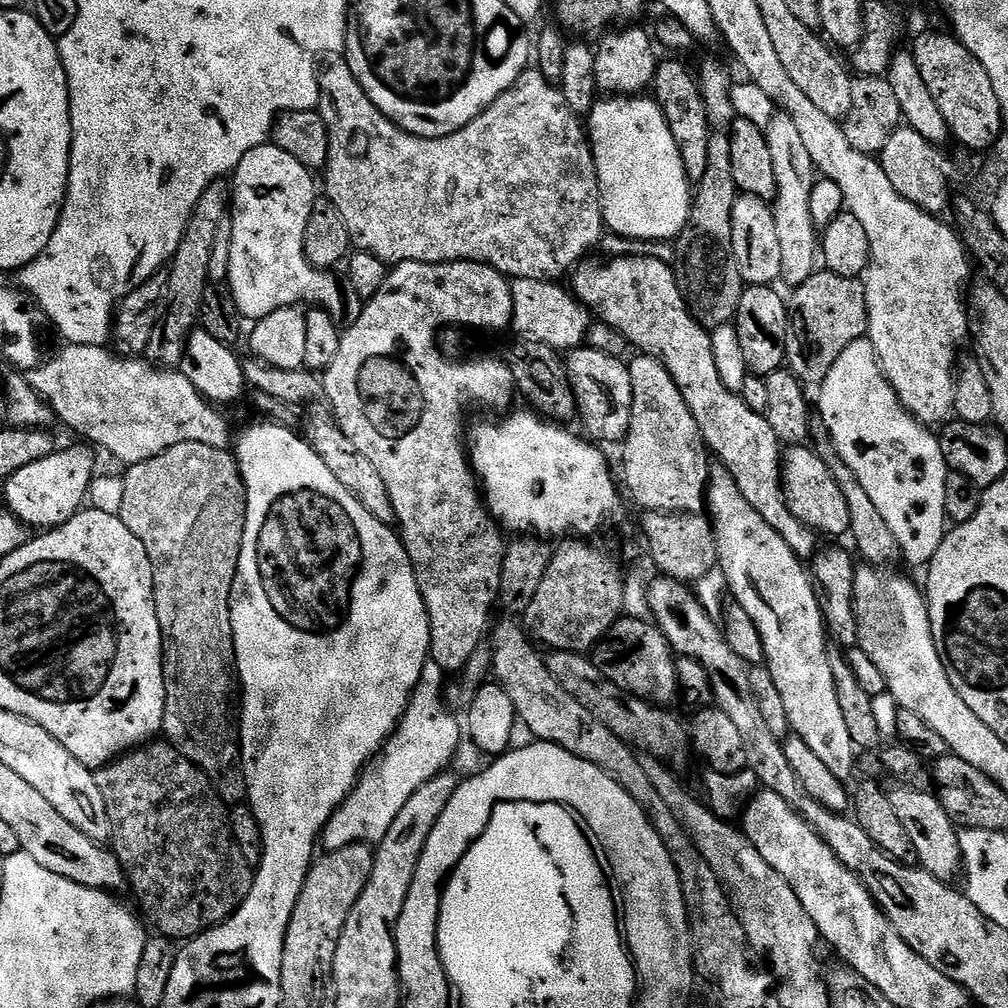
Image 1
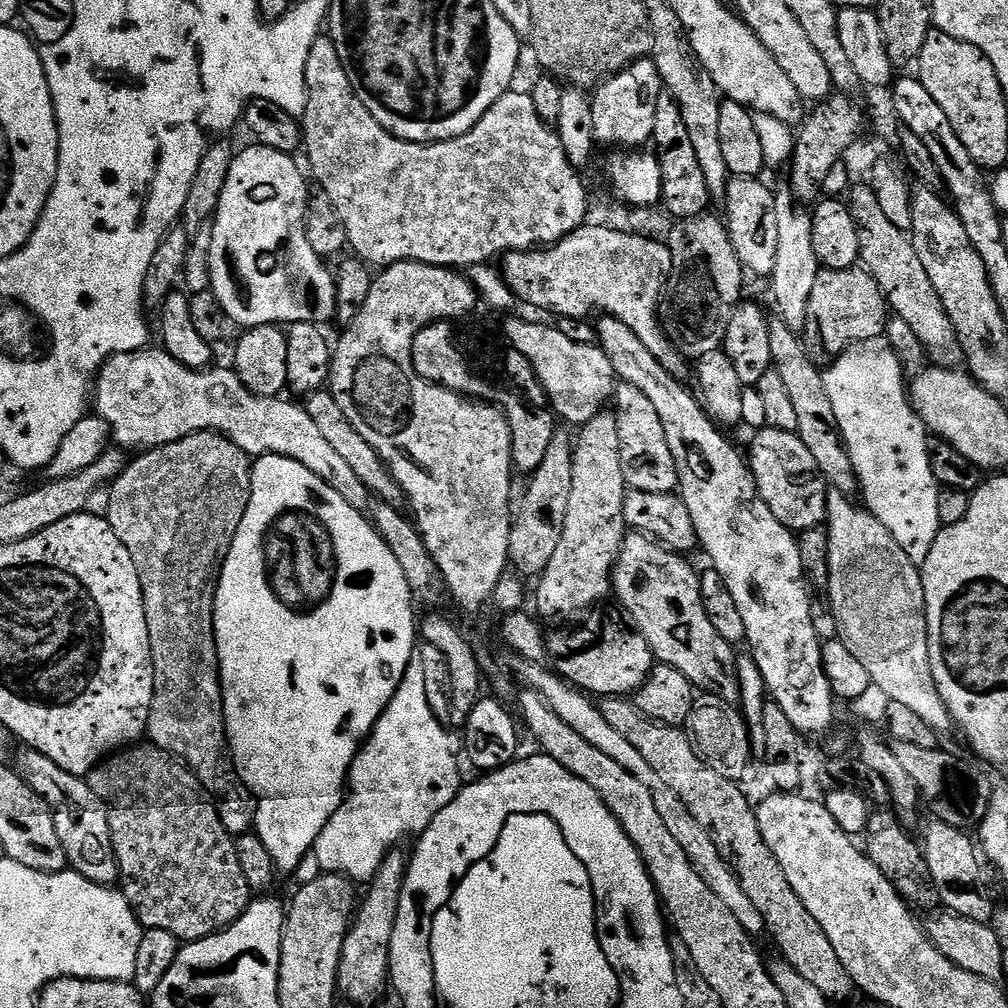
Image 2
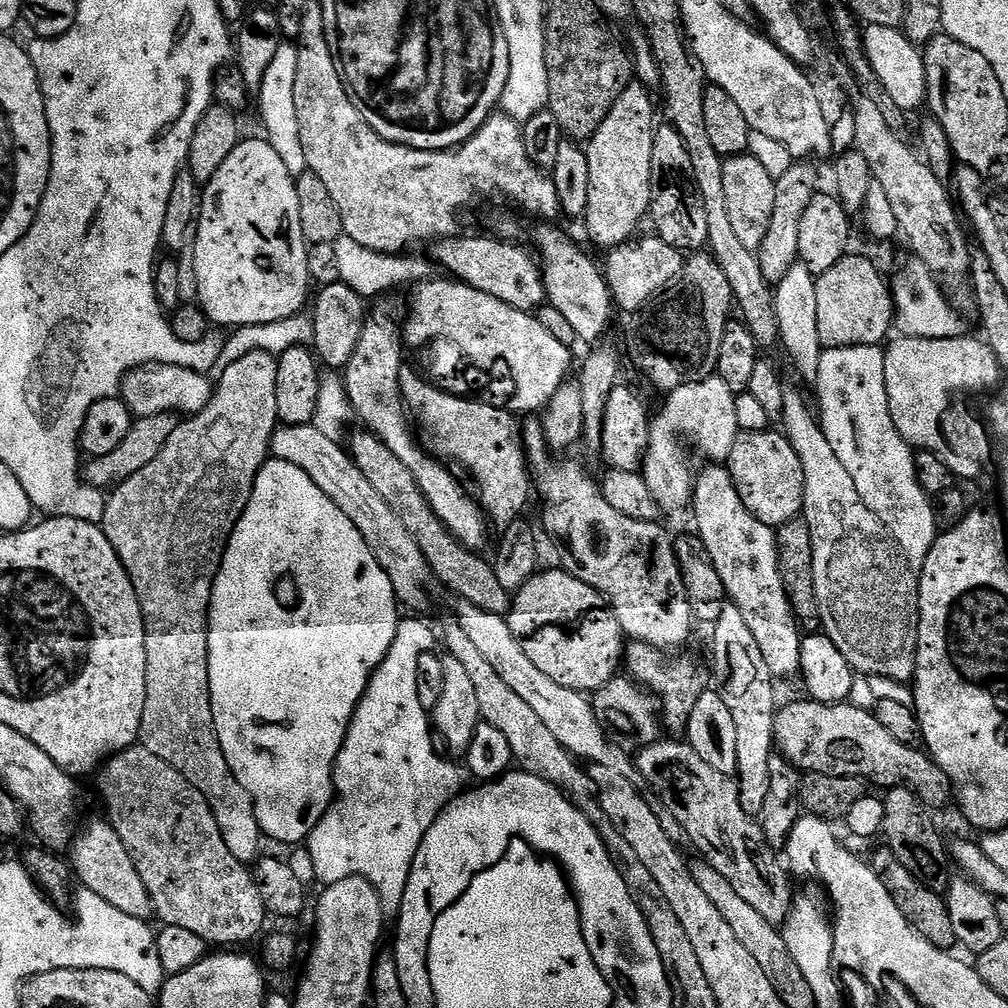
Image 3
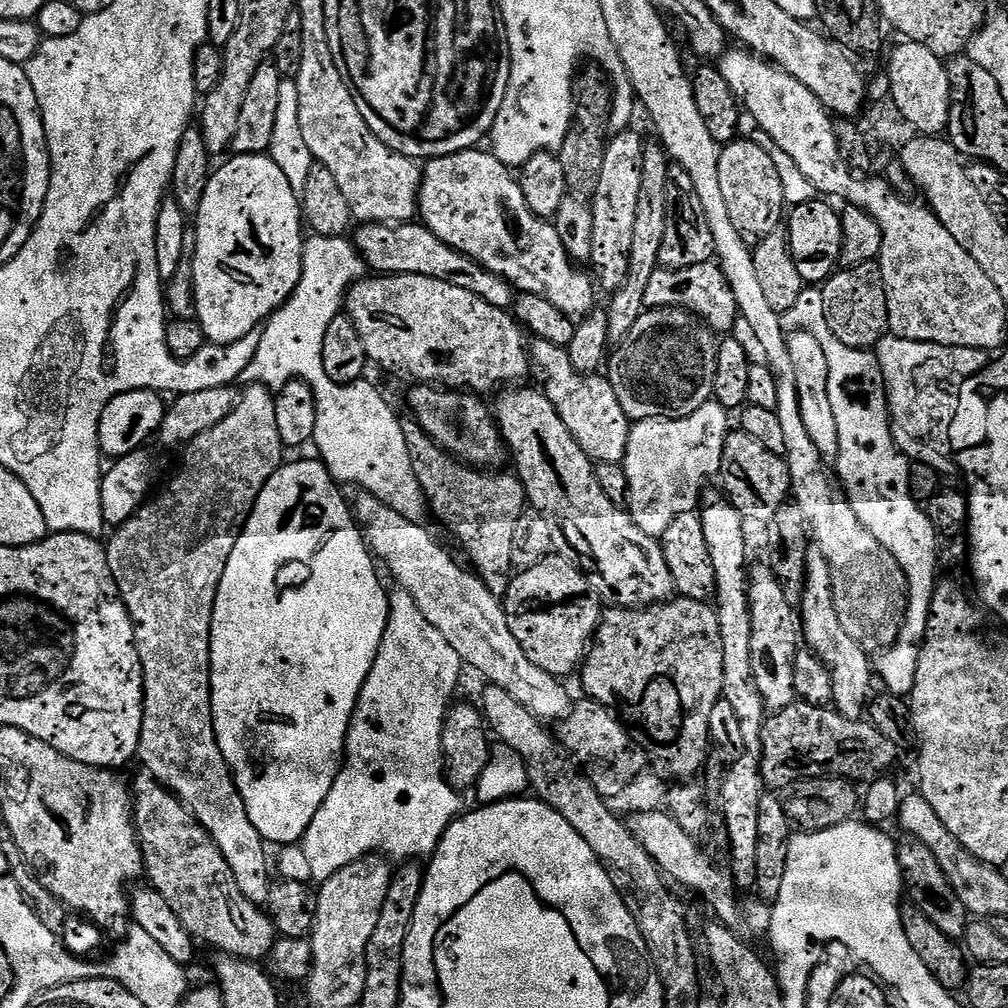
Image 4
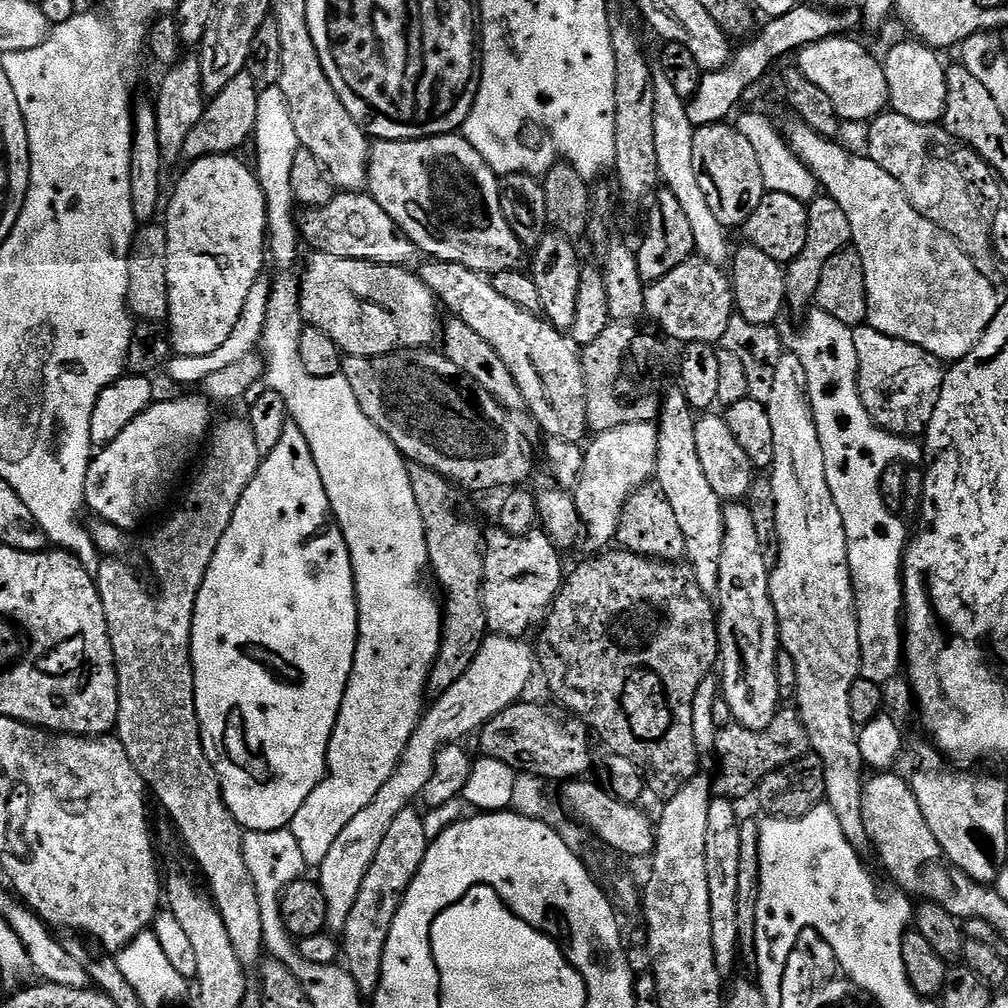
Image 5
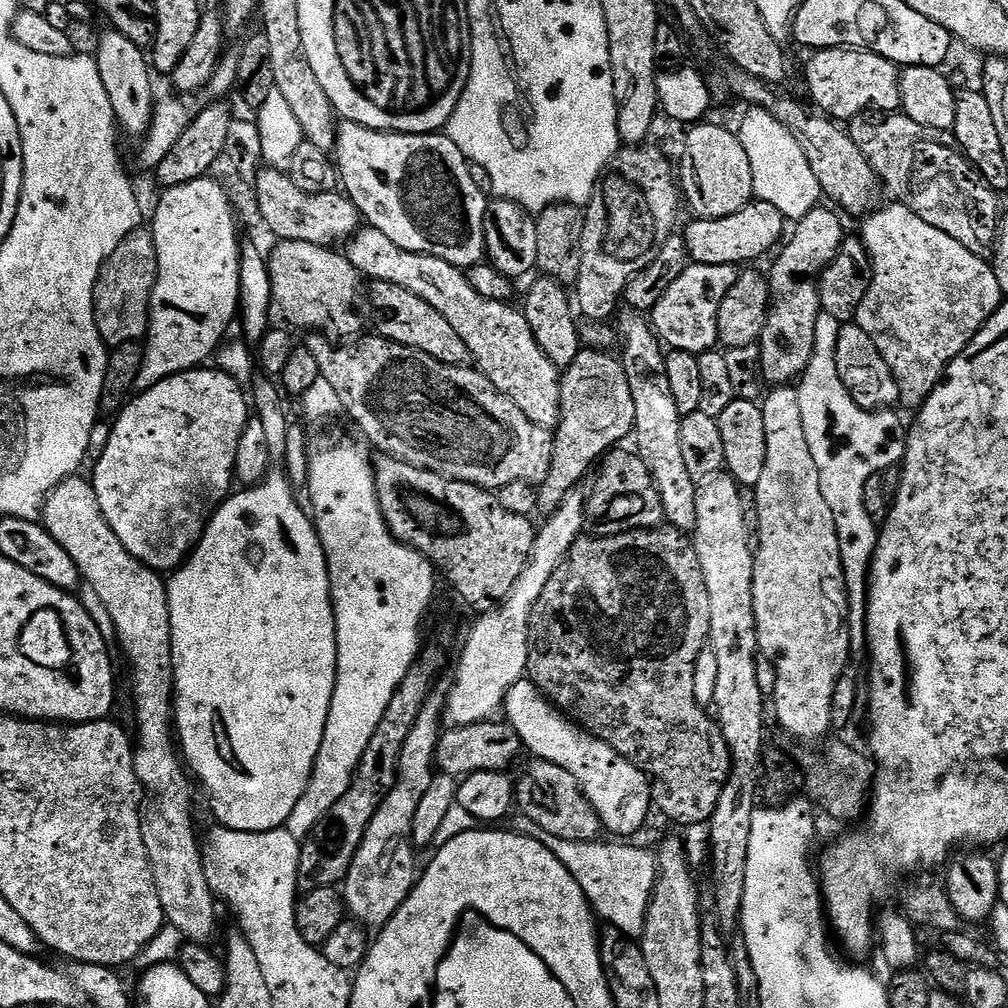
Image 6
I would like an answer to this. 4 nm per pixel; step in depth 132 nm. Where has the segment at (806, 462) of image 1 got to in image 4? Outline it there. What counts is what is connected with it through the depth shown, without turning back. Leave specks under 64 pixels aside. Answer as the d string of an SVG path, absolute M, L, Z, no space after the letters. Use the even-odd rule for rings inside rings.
M739 430L732 431L723 437L718 448L720 480L724 483L723 491L726 493L727 499L741 510L772 507L775 509L777 506L783 505L789 499L792 483L788 473L787 459L766 450L766 446L762 446L762 442L750 438L750 434Z

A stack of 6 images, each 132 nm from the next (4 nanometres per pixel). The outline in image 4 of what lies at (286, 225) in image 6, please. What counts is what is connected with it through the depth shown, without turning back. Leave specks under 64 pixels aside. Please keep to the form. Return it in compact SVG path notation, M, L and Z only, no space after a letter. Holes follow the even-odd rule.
M364 222L354 235L354 243L362 253L365 265L372 264L377 273L391 274L409 272L422 274L430 278L438 278L450 282L454 286L462 286L462 290L470 290L470 294L478 294L490 306L511 309L514 304L514 292L503 276L495 276L488 268L483 268L477 260L454 250L442 238L438 238L420 222Z

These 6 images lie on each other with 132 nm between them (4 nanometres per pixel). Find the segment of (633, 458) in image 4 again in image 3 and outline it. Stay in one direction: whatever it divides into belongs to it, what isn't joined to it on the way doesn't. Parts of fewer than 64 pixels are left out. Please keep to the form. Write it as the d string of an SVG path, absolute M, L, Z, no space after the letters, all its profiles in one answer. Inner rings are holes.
M719 374L708 376L702 382L683 384L667 393L664 409L651 417L642 475L661 513L680 512L683 508L685 511L692 502L694 471L684 449L683 436L689 436L712 459L709 461L727 461L730 450L734 450L736 437L741 433L734 414L736 397L737 393L726 386Z

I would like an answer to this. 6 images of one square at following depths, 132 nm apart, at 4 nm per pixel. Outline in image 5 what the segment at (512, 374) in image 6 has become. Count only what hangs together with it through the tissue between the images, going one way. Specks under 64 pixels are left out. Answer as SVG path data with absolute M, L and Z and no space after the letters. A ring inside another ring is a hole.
M442 260L424 263L428 264L418 268L421 282L433 292L445 309L448 307L452 311L449 313L455 319L466 322L470 330L475 330L482 339L490 342L490 346L494 346L494 350L498 350L498 358L502 358L502 362L506 362L506 367L510 369L510 374L514 374L514 382L518 382L524 407L529 413L532 411L537 426L546 435L552 436L553 441L564 440L567 444L580 444L583 436L589 435L590 429L586 418L586 382L577 345L573 344L561 329L554 327L547 320L520 309L507 298L502 298L487 275L470 270L461 264L445 264Z

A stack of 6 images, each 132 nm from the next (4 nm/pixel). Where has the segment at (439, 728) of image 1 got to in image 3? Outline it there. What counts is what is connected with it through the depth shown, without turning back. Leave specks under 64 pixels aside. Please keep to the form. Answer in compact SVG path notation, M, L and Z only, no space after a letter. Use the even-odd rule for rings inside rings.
M401 619L386 658L376 668L352 715L333 772L333 802L306 841L310 864L320 885L330 886L356 876L368 880L379 894L383 918L388 924L399 919L406 882L409 881L413 859L417 856L422 838L441 810L462 790L460 772L452 765L455 763L451 759L438 751L430 727L430 712L418 702L418 660L424 652L433 651L437 647L435 644L438 644L437 633L435 636L422 621Z

